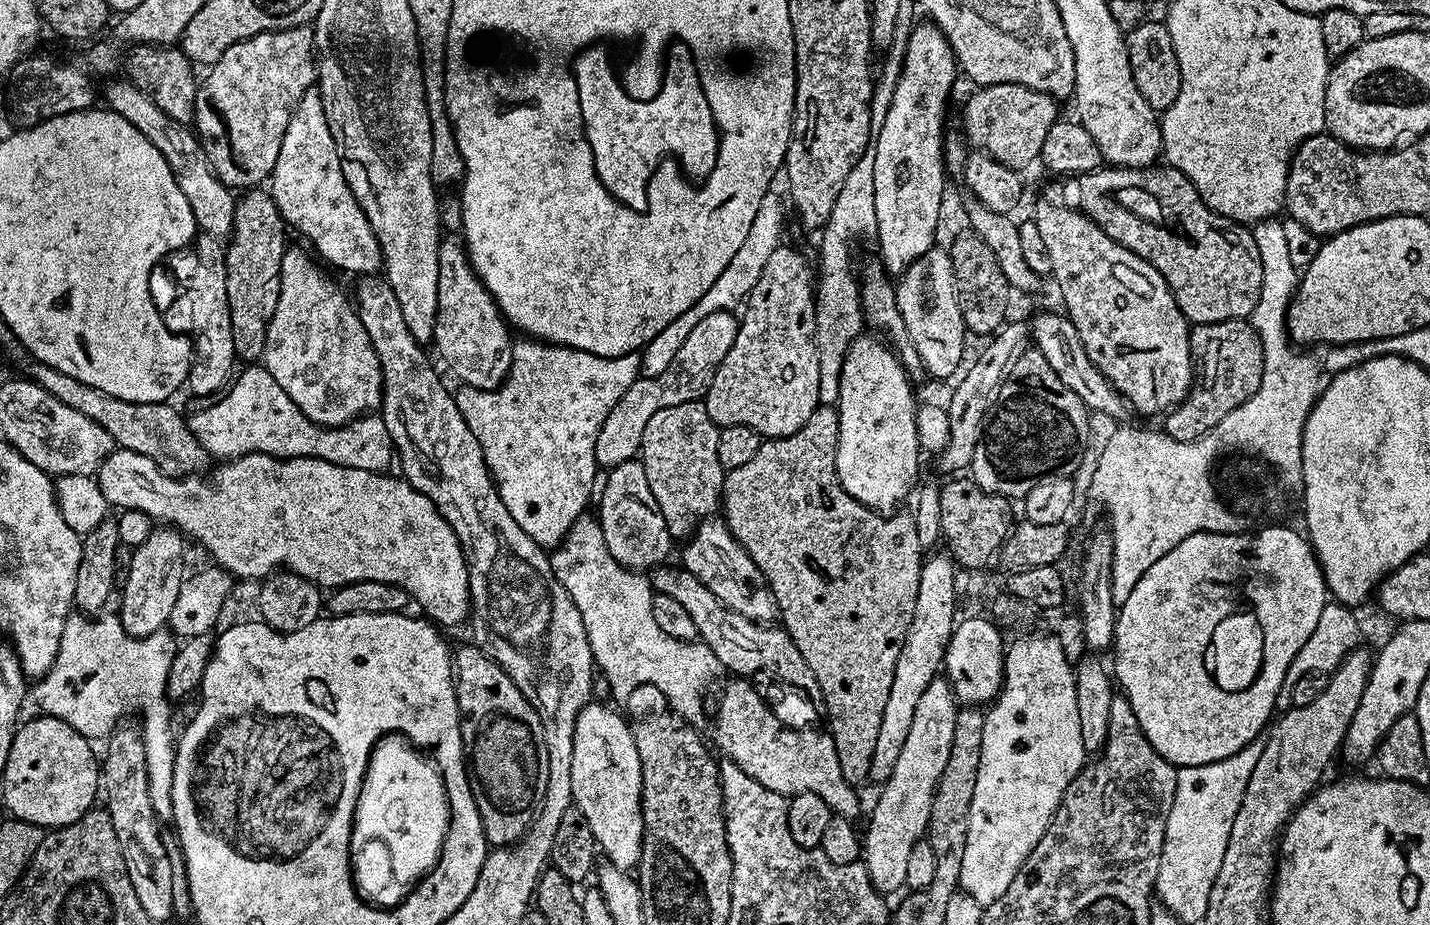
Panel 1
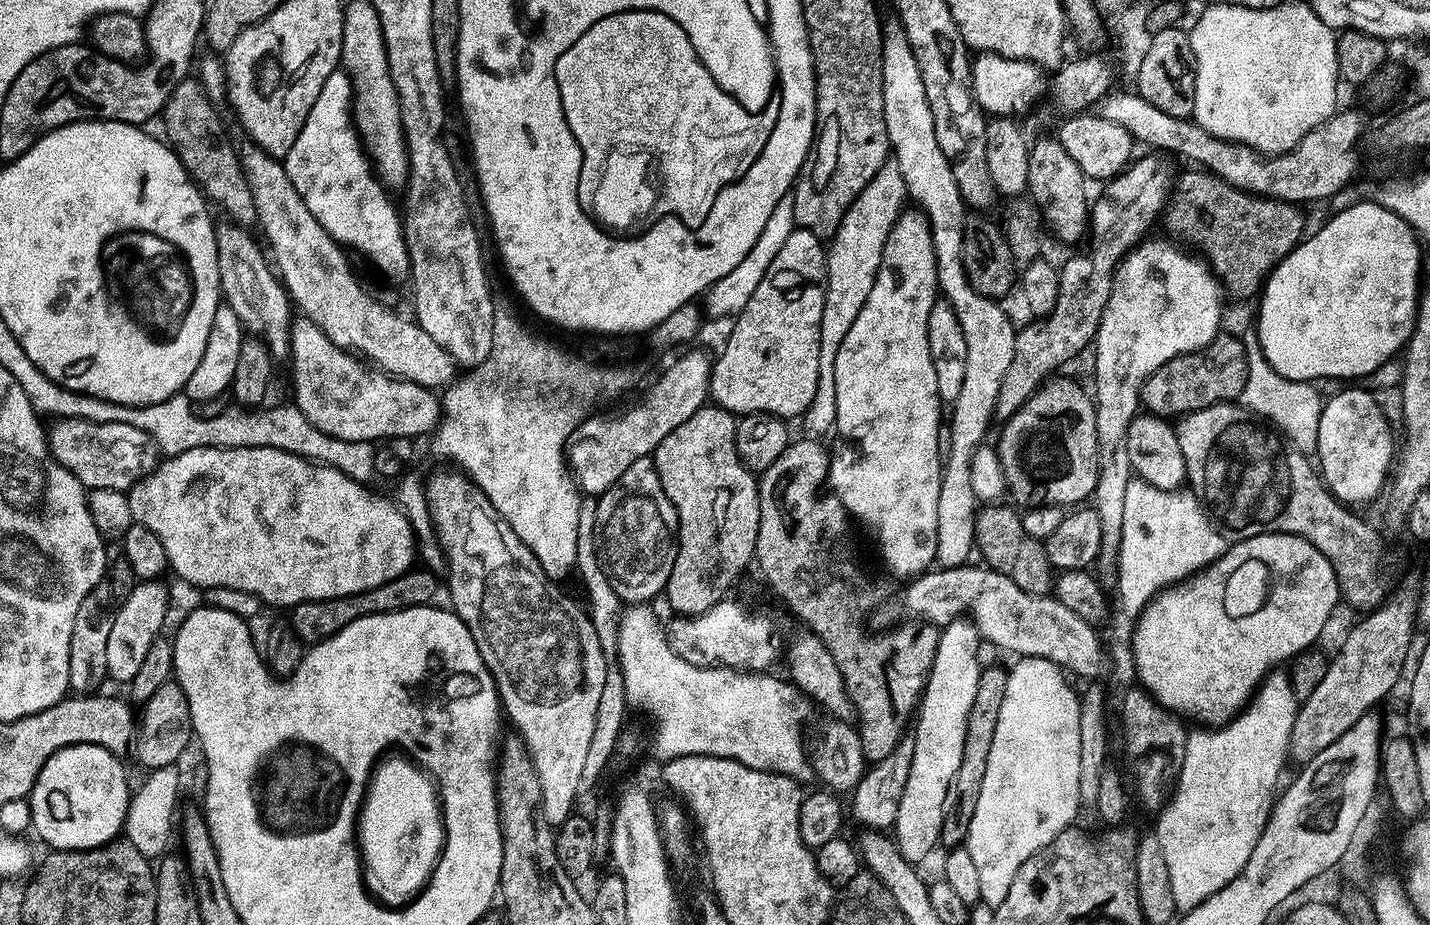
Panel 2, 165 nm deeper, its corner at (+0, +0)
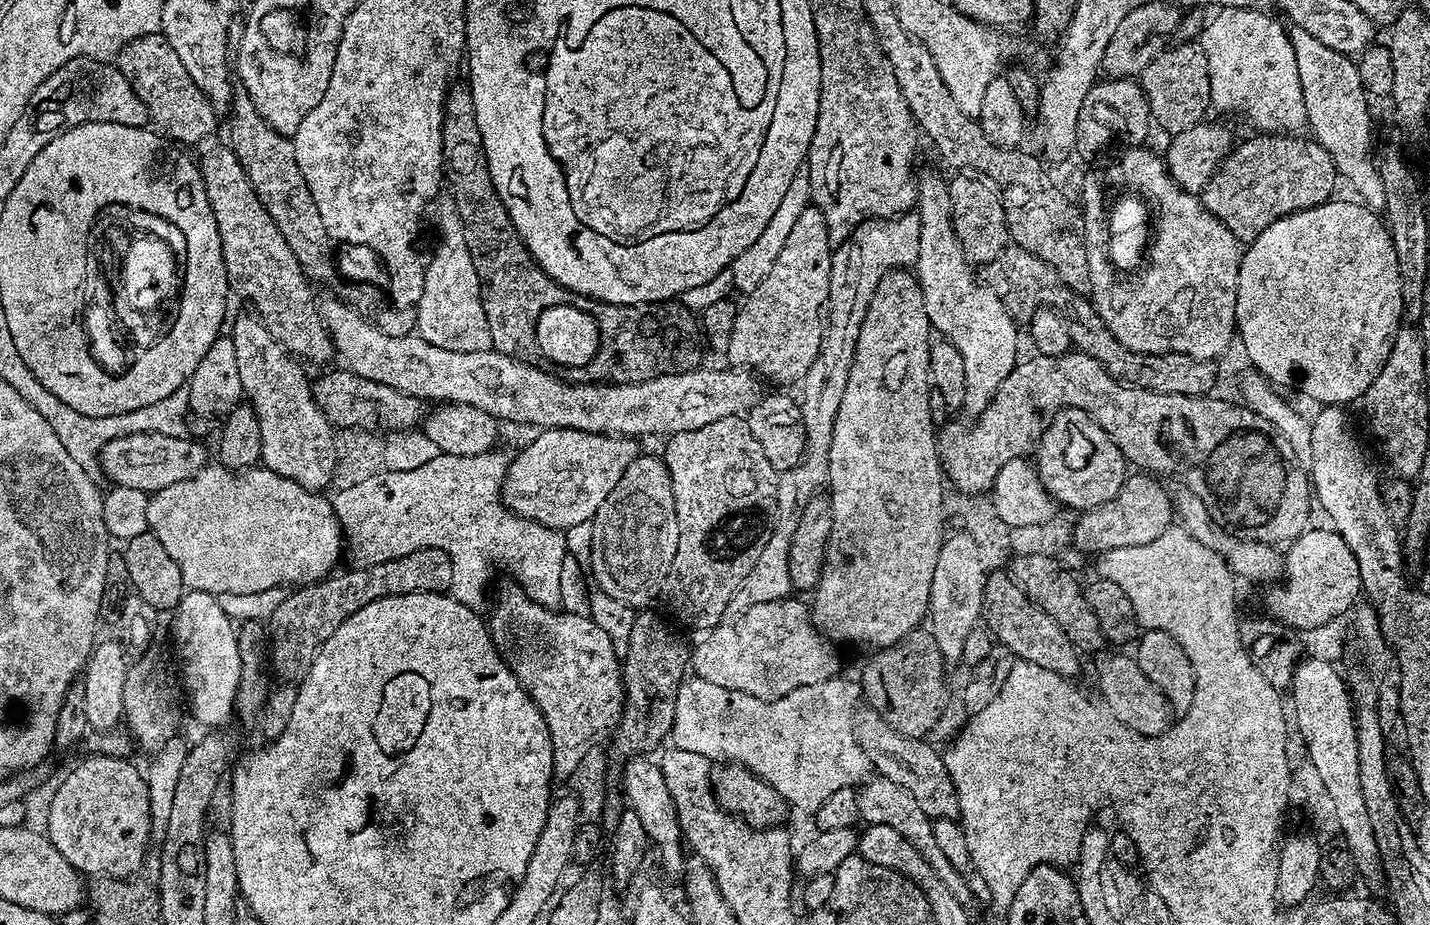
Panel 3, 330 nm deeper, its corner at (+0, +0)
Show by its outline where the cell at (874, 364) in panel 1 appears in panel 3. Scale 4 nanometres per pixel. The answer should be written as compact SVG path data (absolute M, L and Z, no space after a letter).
M897 270L888 272L882 278L882 282L878 282L878 290L874 290L874 298L870 298L870 306L866 310L866 318L862 322L862 326L858 330L858 342L854 350L854 358L850 366L850 374L846 378L846 390L842 393L842 406L838 406L838 418L834 418L834 438L830 442L830 466L828 467L828 482L827 487L832 488L830 491L830 499L832 502L832 529L828 535L828 549L824 555L824 565L820 571L820 581L816 583L814 591L811 593L810 611L812 613L812 622L816 625L816 631L821 636L833 641L841 642L845 640L848 644L865 644L866 647L872 648L868 650L883 650L889 648L891 644L896 644L899 640L905 640L912 632L917 631L921 627L920 623L925 623L928 614L928 603L930 602L930 582L934 582L934 566L938 563L938 550L944 544L946 529L944 529L944 484L946 488L946 480L942 475L942 465L940 456L936 453L936 437L937 429L933 427L931 422L930 402L928 401L928 391L930 389L930 377L928 374L928 346L930 343L930 325L928 315L926 314L926 302L922 298L922 290L920 289L920 281L915 275L908 270Z

